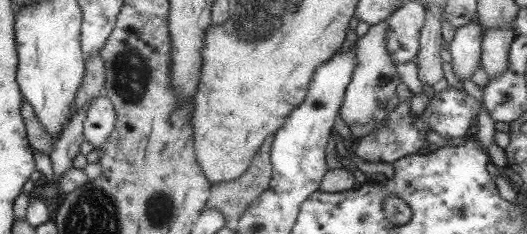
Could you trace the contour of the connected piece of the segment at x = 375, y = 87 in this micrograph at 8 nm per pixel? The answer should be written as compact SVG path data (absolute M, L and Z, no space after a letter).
M385 19L377 24L369 26L368 31L362 37L357 38L354 53L357 53L357 64L353 69L353 77L346 87L345 101L338 111L340 119L348 125L364 125L374 120L378 111L382 111L381 103L392 102L395 98L396 85L400 83L395 64L386 54Z

